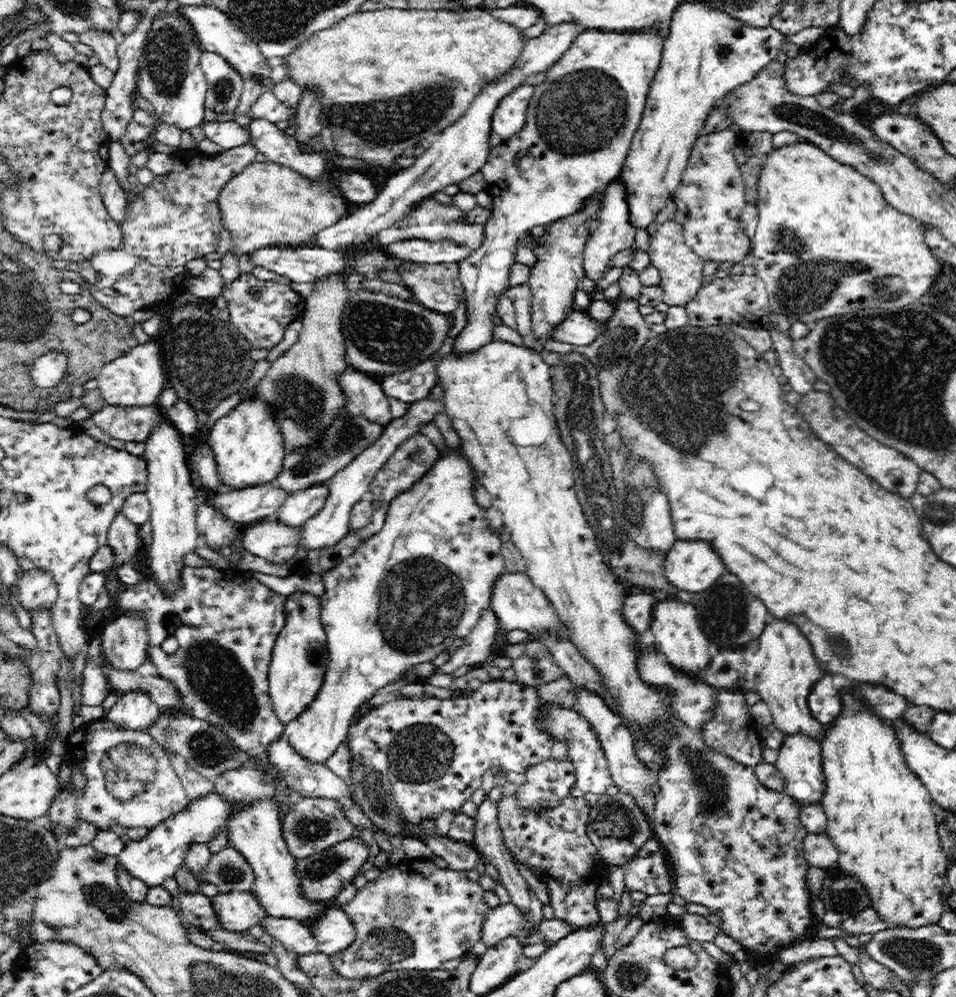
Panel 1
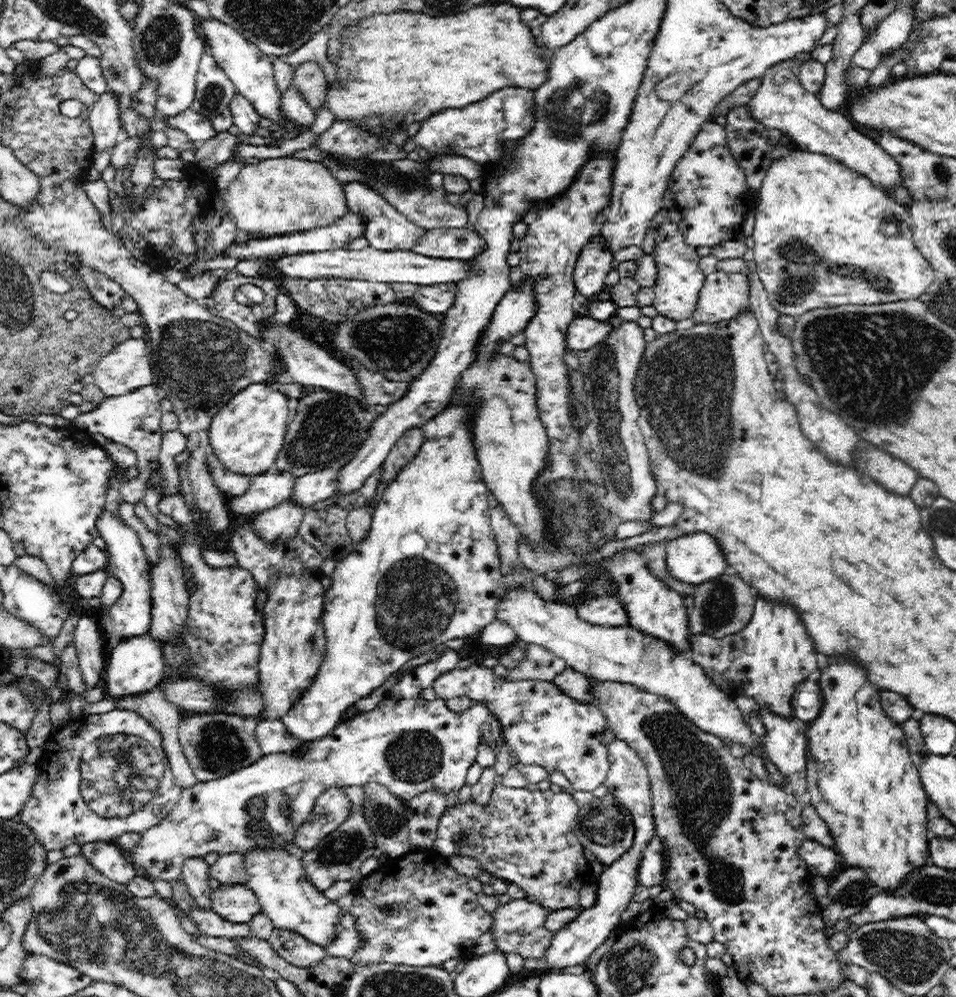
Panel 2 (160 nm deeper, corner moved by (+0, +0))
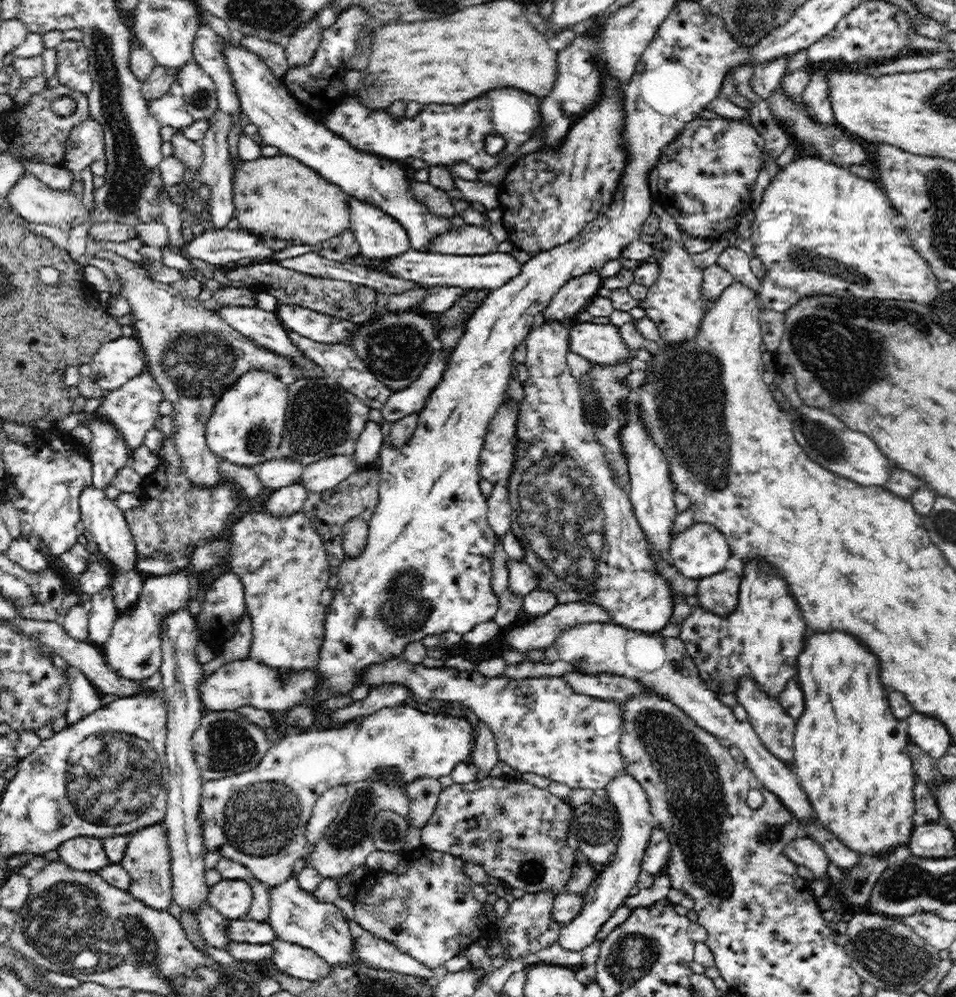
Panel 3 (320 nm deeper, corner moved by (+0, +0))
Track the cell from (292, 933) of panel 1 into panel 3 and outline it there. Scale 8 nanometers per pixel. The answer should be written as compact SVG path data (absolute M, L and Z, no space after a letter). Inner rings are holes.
M280 938L270 942L274 947L274 964L282 972L302 980L322 980L330 972L330 965L313 950Z

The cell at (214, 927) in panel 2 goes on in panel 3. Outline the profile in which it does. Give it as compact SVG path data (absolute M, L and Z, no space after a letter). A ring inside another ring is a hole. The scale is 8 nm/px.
M248 918L230 919L226 924L226 935L232 941L245 942L246 944L270 944L279 938L269 922L259 923Z

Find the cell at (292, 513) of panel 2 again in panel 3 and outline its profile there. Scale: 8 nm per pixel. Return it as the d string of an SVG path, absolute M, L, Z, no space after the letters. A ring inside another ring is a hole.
M300 482L278 487L266 501L265 512L272 515L291 515L300 511L310 492Z

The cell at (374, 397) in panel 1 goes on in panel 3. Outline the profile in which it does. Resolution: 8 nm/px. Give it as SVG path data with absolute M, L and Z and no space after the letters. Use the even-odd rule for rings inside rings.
M220 307L220 310L214 312L217 312L218 316L222 317L226 324L240 332L243 336L252 339L260 346L278 355L284 355L284 357L290 359L290 362L294 361L302 369L301 378L308 377L308 373L314 374L312 370L316 368L317 364L306 358L305 354L290 340L288 330L284 328L275 312L267 312L258 307Z

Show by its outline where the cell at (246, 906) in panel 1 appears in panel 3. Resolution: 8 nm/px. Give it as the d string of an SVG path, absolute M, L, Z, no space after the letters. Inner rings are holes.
M226 880L209 887L207 902L227 919L247 918L253 889L245 880Z

